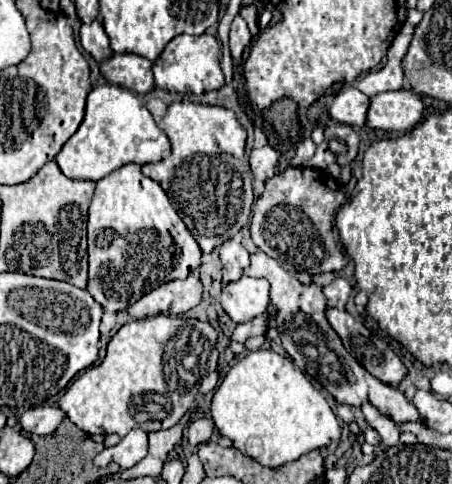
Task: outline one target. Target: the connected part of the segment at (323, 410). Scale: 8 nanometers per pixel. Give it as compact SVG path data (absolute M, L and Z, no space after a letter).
M263 348L251 350L243 360L231 366L231 370L225 374L225 378L221 380L219 388L213 394L211 416L221 436L229 438L233 446L243 454L249 452L245 456L269 468L281 468L289 462L295 462L311 450L325 448L331 442L339 442L341 436L341 426L331 406L327 404L327 400L321 396L320 390L313 385L306 374L301 369L295 368L291 358Z

